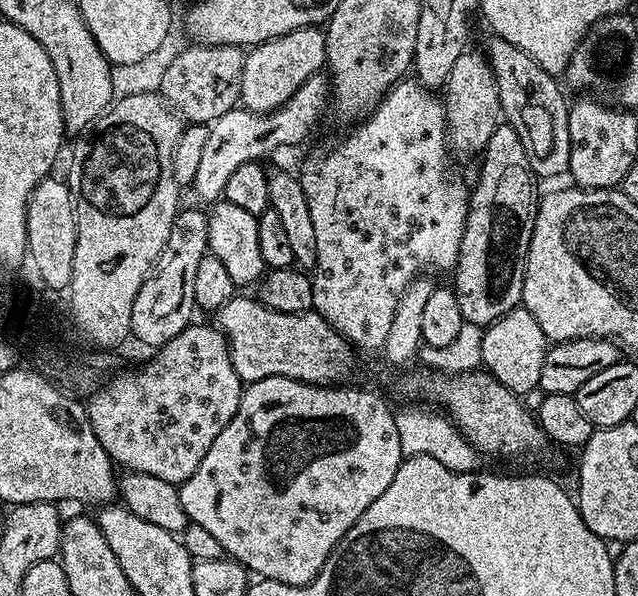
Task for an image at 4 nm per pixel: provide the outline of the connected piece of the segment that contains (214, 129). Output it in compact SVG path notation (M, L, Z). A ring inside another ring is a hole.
M323 73L311 74L294 92L286 104L282 104L276 110L265 114L255 114L252 110L237 108L218 116L208 126L206 145L198 163L198 172L194 172L194 178L190 187L193 203L215 204L221 201L226 180L230 180L231 174L238 172L238 168L247 162L260 162L267 154L280 150L283 146L296 146L316 126L316 117L320 109L326 106L326 99L330 94L330 82Z

